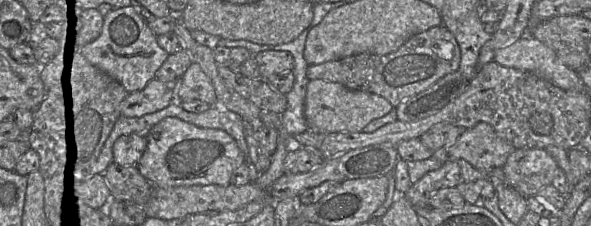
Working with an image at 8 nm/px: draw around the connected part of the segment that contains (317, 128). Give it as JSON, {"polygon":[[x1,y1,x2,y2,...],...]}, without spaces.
{"polygon":[[313,79,309,81,306,90,304,117,308,130,317,133,363,132,372,120,385,116,392,109,391,103,374,93,352,90,336,82]]}

